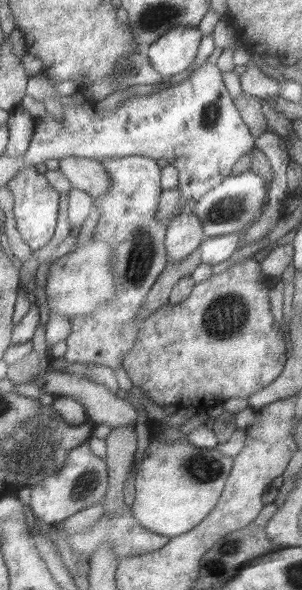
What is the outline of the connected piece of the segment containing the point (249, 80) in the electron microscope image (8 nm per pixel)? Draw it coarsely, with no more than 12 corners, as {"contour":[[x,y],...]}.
{"contour":[[253,54],[246,71],[240,75],[240,87],[247,96],[282,97],[280,84],[266,75]]}

